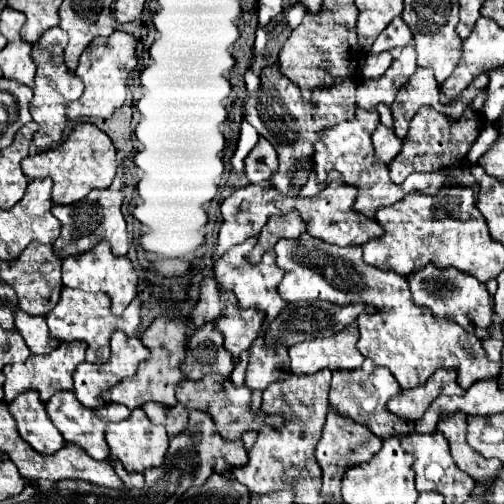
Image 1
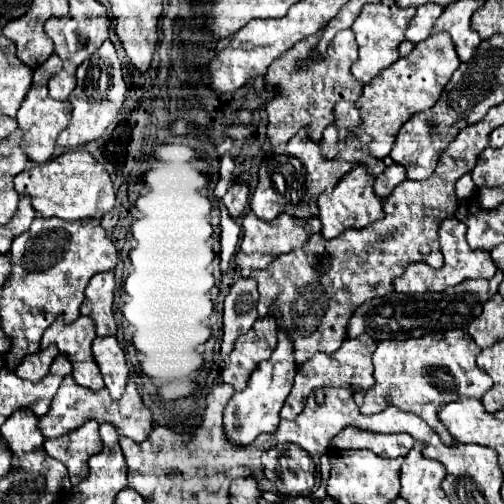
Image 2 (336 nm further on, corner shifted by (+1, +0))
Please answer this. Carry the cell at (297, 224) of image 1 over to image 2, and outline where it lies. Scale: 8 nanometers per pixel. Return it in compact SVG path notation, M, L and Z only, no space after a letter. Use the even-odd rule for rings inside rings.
M248 212L242 218L242 242L240 248L236 252L236 264L246 272L246 270L258 270L258 268L268 268L268 264L280 256L280 254L288 254L294 248L304 246L312 234L318 234L322 230L322 224L318 218L294 218L290 214L278 214L274 220L264 222L260 220L254 212Z

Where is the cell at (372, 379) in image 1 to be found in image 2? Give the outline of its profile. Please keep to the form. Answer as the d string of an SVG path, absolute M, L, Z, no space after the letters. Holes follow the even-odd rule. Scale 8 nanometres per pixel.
M346 428L336 440L332 440L332 446L338 450L346 448L366 448L382 458L398 458L406 456L414 440L412 436L404 434L374 434L374 432L356 432L356 428Z

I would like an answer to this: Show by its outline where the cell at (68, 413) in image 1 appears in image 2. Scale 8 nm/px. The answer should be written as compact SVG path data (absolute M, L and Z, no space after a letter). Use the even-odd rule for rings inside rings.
M92 420L84 424L84 428L68 432L68 436L60 436L56 440L46 440L44 450L48 456L56 458L68 468L70 482L76 486L84 476L88 476L88 458L100 452L102 440L98 434L98 424Z

